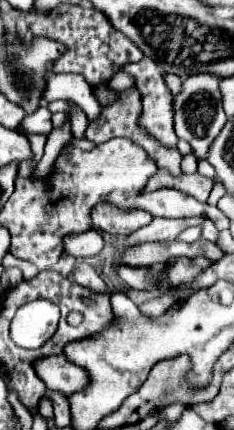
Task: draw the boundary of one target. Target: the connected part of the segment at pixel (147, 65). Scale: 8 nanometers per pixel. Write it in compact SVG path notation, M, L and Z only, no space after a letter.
M151 59L123 65L123 71L135 77L135 85L141 89L143 99L143 125L153 133L159 143L175 147L177 135L173 131L173 95L167 89L163 75Z

